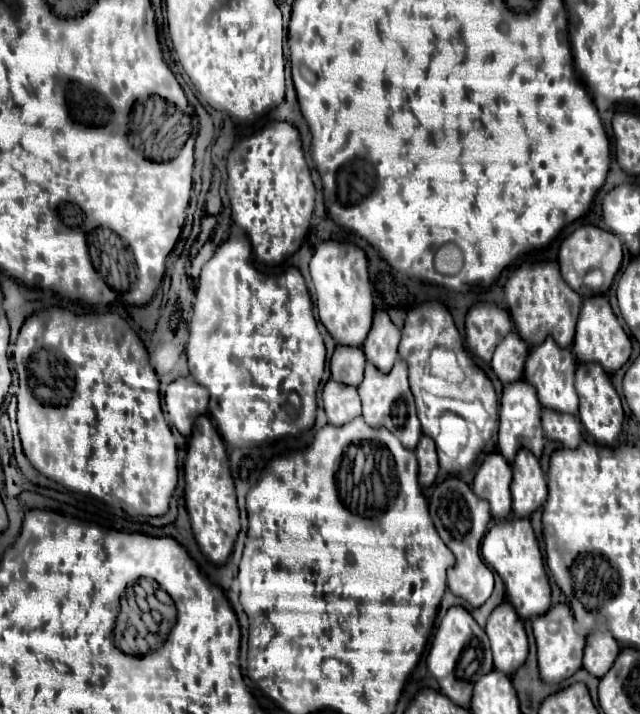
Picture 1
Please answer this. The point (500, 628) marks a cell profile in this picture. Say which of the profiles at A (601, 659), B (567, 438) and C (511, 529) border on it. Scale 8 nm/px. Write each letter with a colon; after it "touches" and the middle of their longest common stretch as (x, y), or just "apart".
A: apart
B: apart
C: touches (515, 609)

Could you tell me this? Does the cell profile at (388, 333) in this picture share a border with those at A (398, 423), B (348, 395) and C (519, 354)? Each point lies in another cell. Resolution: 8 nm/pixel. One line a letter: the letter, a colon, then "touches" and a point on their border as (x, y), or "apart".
A: touches (379, 369)
B: apart
C: apart

